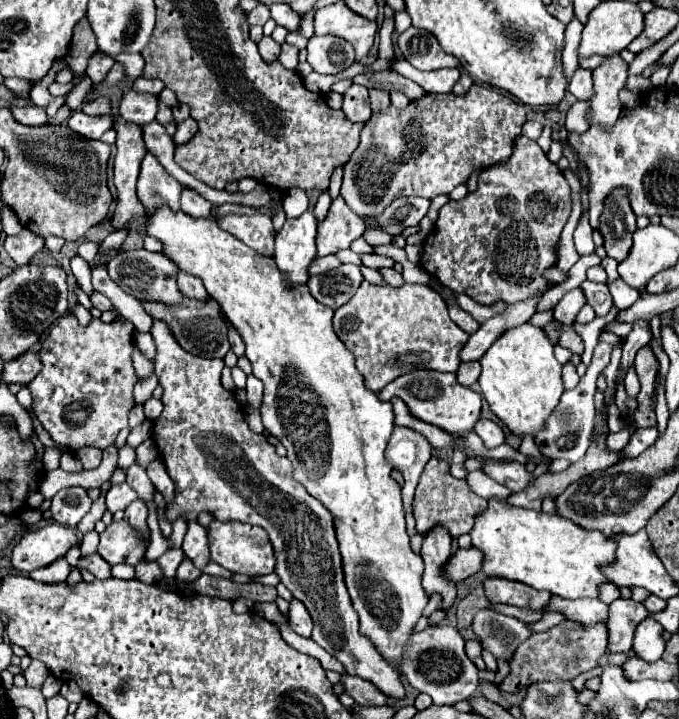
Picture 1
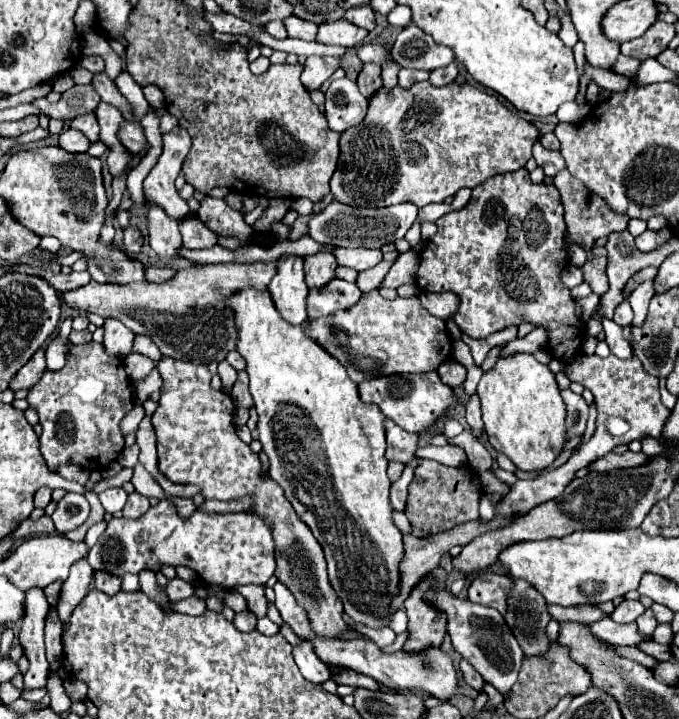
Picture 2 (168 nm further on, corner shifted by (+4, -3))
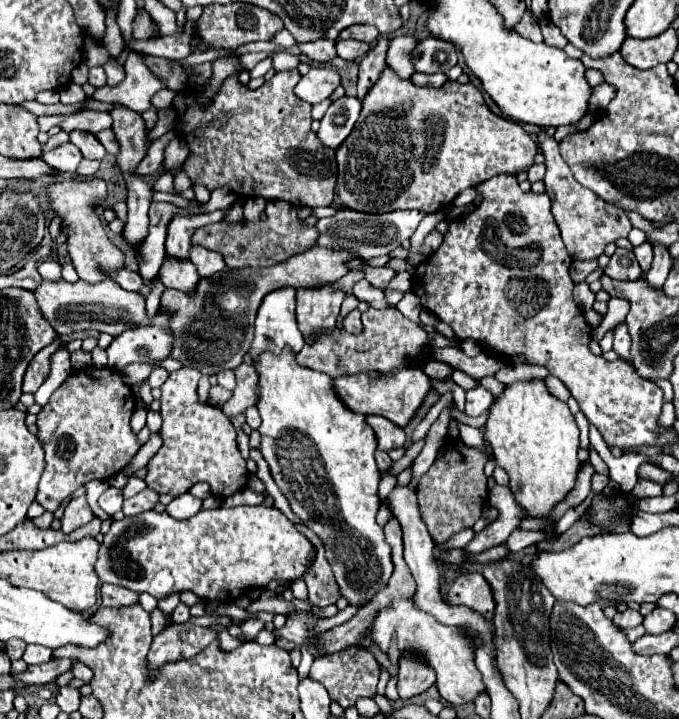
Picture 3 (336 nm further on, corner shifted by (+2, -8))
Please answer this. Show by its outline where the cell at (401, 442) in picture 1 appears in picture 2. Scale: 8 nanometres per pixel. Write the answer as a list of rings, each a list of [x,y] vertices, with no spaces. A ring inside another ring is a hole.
[[[385,420],[385,436],[387,436],[387,460],[399,460],[407,464],[415,456],[417,434],[405,432],[393,420]]]

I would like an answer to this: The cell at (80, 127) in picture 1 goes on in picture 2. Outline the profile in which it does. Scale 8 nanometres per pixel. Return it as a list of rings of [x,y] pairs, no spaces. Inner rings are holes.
[[[69,128],[69,130],[61,132],[61,136],[59,136],[59,146],[61,146],[65,152],[69,152],[69,154],[79,154],[79,152],[87,152],[89,140],[87,140],[81,132]]]

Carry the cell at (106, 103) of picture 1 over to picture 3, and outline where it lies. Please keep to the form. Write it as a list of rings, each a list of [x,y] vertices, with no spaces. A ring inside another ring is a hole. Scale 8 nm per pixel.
[[[75,129],[69,135],[71,135],[71,143],[81,149],[85,159],[103,159],[105,157],[107,151],[105,151],[105,147],[99,143],[99,139],[93,133]]]

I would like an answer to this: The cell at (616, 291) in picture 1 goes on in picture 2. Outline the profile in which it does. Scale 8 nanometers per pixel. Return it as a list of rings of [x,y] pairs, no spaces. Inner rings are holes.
[[[625,300],[625,302],[621,302],[621,304],[617,306],[615,316],[613,316],[613,322],[615,322],[615,324],[619,324],[621,328],[623,328],[623,326],[629,326],[629,324],[633,322],[633,310],[631,310],[631,306],[629,306],[629,302],[627,302],[627,300]]]

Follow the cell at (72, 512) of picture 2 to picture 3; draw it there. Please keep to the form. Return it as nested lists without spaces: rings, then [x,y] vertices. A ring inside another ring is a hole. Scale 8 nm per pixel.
[[[85,497],[71,499],[69,505],[65,507],[63,517],[61,517],[61,531],[63,531],[63,533],[71,533],[71,531],[75,531],[77,527],[89,523],[91,519],[93,519],[93,511],[91,511],[91,507],[87,505],[87,499],[85,499]]]

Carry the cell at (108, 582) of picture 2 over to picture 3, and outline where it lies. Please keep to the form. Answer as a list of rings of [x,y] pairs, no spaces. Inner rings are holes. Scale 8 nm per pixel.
[[[101,585],[101,605],[105,607],[123,607],[123,605],[135,605],[137,603],[137,593],[125,587],[115,587],[115,585]]]

